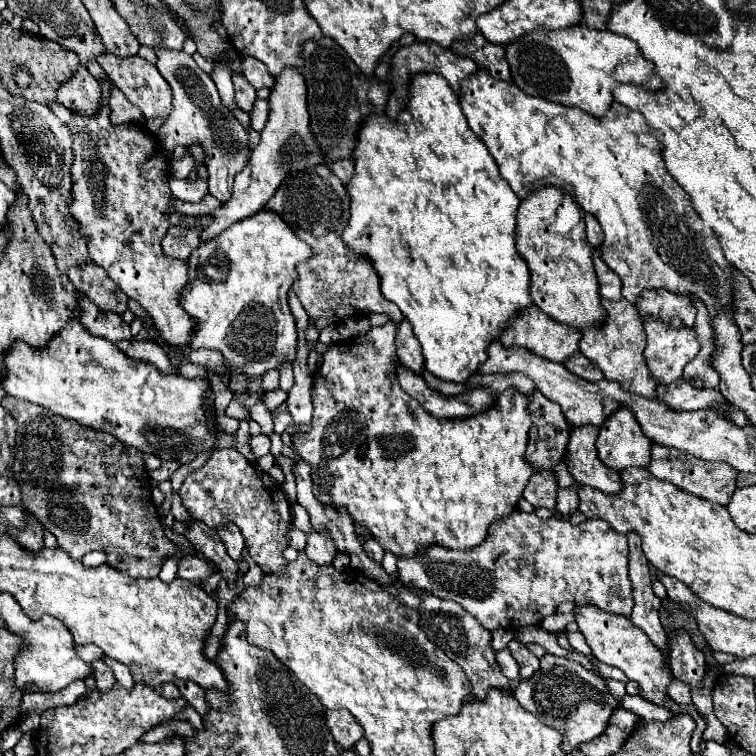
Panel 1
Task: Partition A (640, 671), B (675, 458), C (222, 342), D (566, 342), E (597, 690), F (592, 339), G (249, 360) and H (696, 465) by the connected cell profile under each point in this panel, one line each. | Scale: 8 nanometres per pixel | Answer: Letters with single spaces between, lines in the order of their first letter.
A
B H
C G
D
E
F

